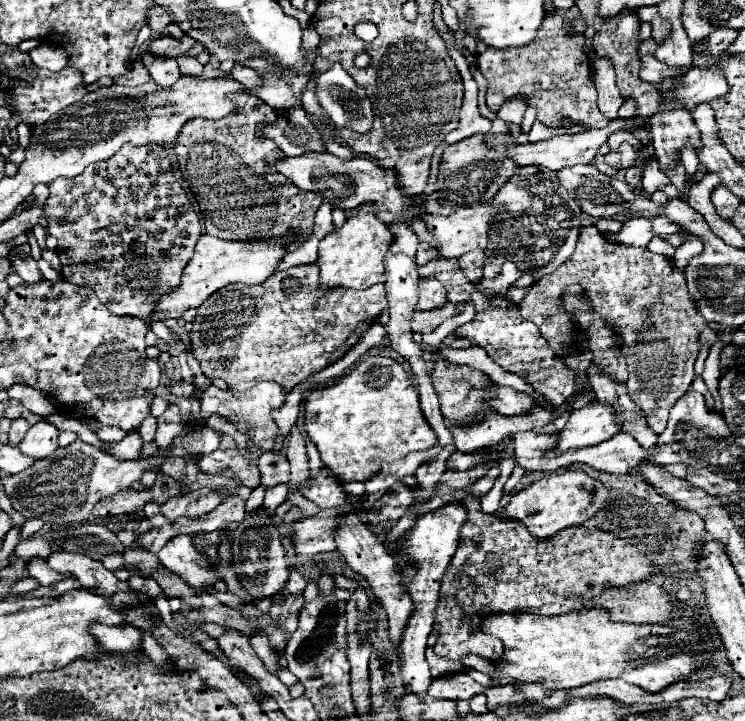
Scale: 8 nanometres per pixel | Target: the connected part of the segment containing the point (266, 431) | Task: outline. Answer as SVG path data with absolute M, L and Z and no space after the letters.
M257 383L257 387L245 391L245 393L231 393L231 391L221 391L215 385L209 385L203 395L201 395L201 417L207 419L209 415L217 413L229 421L237 421L239 417L243 417L243 421L247 423L247 427L253 427L253 433L249 435L249 439L257 445L257 449L261 451L269 451L275 447L277 439L279 439L279 427L271 417L273 409L279 409L285 403L285 389L279 383Z

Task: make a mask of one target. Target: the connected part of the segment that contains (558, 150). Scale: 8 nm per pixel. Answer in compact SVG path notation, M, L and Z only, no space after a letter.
M635 115L631 119L615 119L603 129L591 129L591 131L579 133L579 135L559 135L559 137L553 137L553 139L547 139L547 141L511 145L511 147L507 147L507 157L511 157L517 165L541 165L541 167L547 167L547 169L553 169L553 171L557 171L561 167L571 167L571 165L577 165L577 163L593 163L597 151L601 149L601 145L607 143L611 133L615 133L615 131L633 133L631 129L627 129L627 121L633 121L641 129L649 129L649 117L637 117Z

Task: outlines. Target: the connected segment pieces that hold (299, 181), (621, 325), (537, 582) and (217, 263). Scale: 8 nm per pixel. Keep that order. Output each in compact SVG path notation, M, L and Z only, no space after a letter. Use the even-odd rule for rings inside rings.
M305 153L301 157L283 159L277 163L277 171L285 175L295 187L303 191L315 191L319 193L327 203L331 203L335 209L351 211L357 209L357 205L375 201L377 203L377 217L383 223L393 223L405 215L405 207L409 207L409 199L397 191L397 183L393 183L393 171L383 171L365 157L351 157L351 159L339 159L331 153ZM337 201L343 201L339 205Z
M581 227L575 253L551 275L535 281L519 303L523 319L539 327L549 347L557 351L557 359L573 355L573 347L577 347L577 325L573 323L573 315L563 307L563 291L569 285L583 287L593 313L601 315L621 339L619 347L629 367L629 397L645 413L649 427L661 433L671 407L695 377L693 363L699 353L697 331L707 327L707 321L697 311L697 303L689 295L685 271L675 267L671 259L655 255L645 247L611 243L597 227Z
M473 495L463 500L467 507L468 517L461 529L461 539L457 547L457 555L453 555L453 563L449 563L449 571L445 571L445 579L441 585L441 595L435 611L433 631L437 631L437 643L433 645L435 655L461 661L467 655L485 657L491 663L499 663L503 655L503 643L497 637L491 637L481 631L481 623L491 613L509 613L509 615L559 615L567 611L577 611L583 607L593 607L595 601L609 589L625 589L633 587L633 583L643 583L651 575L655 575L655 565L627 539L621 539L609 531L601 529L585 529L567 527L553 535L553 539L537 539L529 535L523 523L517 519L505 519L497 513L483 513L480 499Z
M201 235L201 239L197 241L197 247L195 247L195 255L193 255L193 259L187 263L187 267L185 267L185 271L183 271L183 277L181 277L181 285L175 289L175 291L171 291L171 295L169 297L161 297L159 299L159 303L157 303L157 309L155 309L155 315L151 317L151 321L163 321L163 319L167 319L167 317L171 317L171 319L177 319L177 317L181 317L181 313L185 311L185 309L189 309L189 307L199 307L211 293L215 293L217 289L221 289L221 287L225 287L225 285L229 285L229 283L261 283L261 281L265 281L269 275L273 275L275 273L275 265L283 259L283 255L285 255L285 249L283 249L283 243L285 243L287 239L283 239L283 241L277 241L277 243L265 243L265 241L223 241L223 239L215 239L215 237L209 237L209 235Z

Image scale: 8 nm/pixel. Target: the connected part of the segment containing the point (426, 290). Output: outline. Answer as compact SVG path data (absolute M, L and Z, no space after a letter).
M425 279L425 281L421 281L419 301L417 301L417 309L419 311L437 309L437 307L443 307L445 303L447 303L445 287L437 279Z

